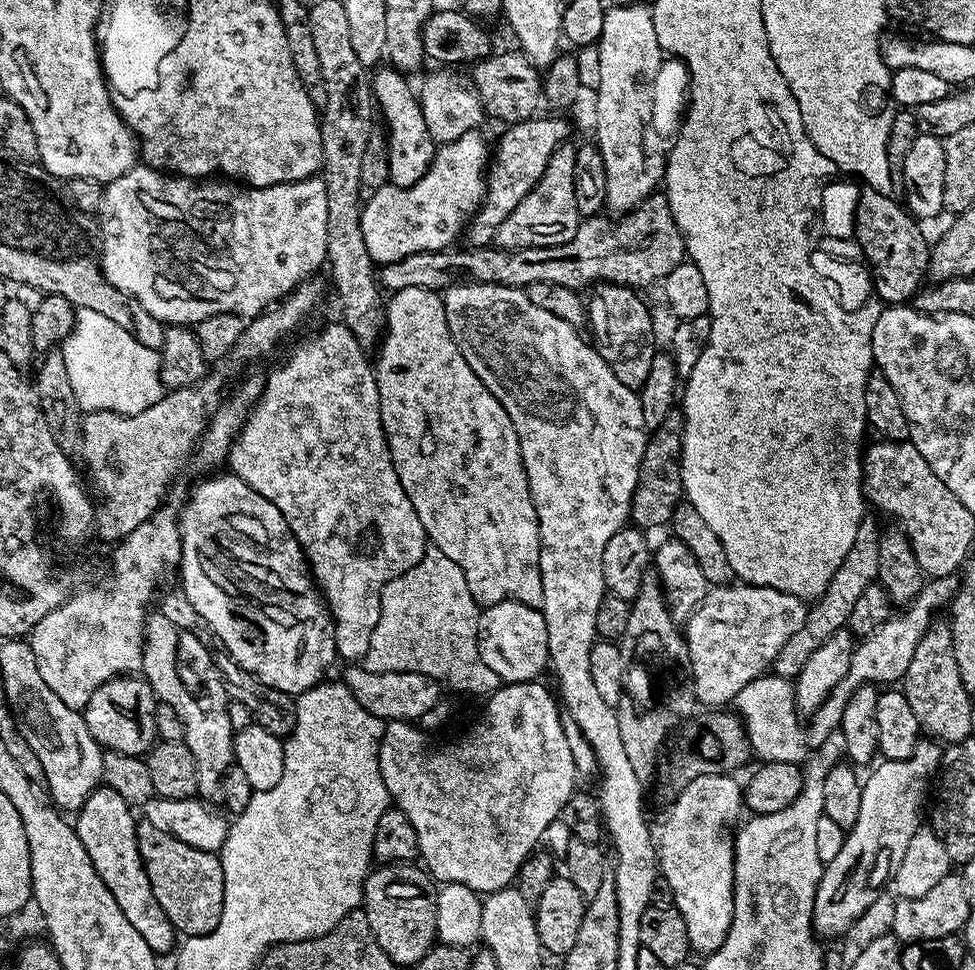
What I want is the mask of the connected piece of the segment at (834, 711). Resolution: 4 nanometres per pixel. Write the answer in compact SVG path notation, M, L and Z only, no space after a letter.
M765 674L751 680L738 692L732 703L735 713L740 716L744 725L751 753L755 757L757 755L761 763L805 763L810 756L806 747L810 750L821 749L828 742L826 740L831 732L835 733L839 729L840 723L836 720L838 712L843 708L842 704L846 704L846 694L852 694L842 684L842 680L838 682L823 705L809 717L810 725L805 730L800 722L800 714L795 708L795 685L787 677Z

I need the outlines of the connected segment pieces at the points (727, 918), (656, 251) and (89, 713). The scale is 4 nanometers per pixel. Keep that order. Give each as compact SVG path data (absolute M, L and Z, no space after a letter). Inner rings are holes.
M706 774L702 778L694 778L687 786L679 789L676 801L664 820L664 829L658 832L658 872L668 883L672 891L671 903L676 912L686 922L686 934L688 946L693 953L717 952L726 942L726 934L732 925L734 918L734 906L736 895L734 894L734 866L736 854L734 840L728 836L728 823L742 812L742 784L736 781L732 774L719 776L718 774Z
M663 191L652 193L650 202L645 202L639 208L623 213L616 220L607 220L604 214L597 214L581 219L578 230L570 242L562 242L549 248L498 248L489 246L477 248L469 246L461 252L456 250L441 250L439 252L415 252L406 258L398 258L398 262L379 265L376 282L385 293L401 292L407 288L421 288L431 292L440 292L452 287L453 284L467 278L477 284L501 284L511 288L525 289L530 283L541 286L555 286L557 289L584 288L597 282L622 284L637 290L644 290L647 284L663 282L674 266L685 263L686 249L684 239L678 230L678 222L674 222L674 214L670 210L670 202Z
M135 675L116 676L98 686L94 694L90 694L90 702L82 709L82 715L90 734L99 742L101 749L143 757L158 740L154 722L157 703L156 694L147 680Z

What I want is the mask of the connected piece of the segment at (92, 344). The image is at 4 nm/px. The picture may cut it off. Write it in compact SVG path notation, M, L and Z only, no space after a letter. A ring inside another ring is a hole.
M76 309L76 321L64 339L62 351L74 397L85 413L110 410L123 416L138 414L166 394L160 381L160 353L147 348L143 339L126 331L118 322L110 322L98 310Z

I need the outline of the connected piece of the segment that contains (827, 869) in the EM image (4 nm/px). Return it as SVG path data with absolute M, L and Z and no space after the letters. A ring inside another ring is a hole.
M921 742L910 758L881 759L868 780L866 776L862 784L858 822L854 822L845 835L842 850L838 850L836 857L825 864L816 887L812 926L817 937L843 937L852 921L863 914L866 906L870 906L872 899L889 883L898 862L902 862L902 854L906 854L906 846L910 846L910 838L914 838L922 826L920 807L924 804L924 795L927 792L929 795L934 773L940 767L941 755L939 743Z

